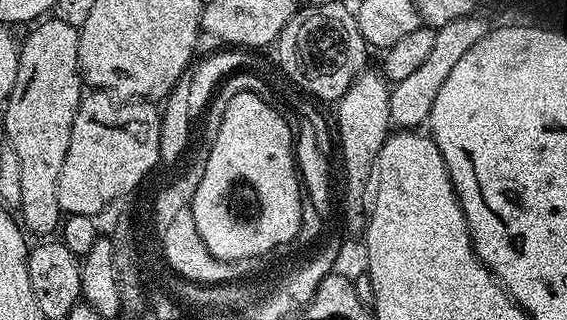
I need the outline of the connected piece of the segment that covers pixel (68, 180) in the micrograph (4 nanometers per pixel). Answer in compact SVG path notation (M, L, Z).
M88 90L81 95L80 109L78 114L74 114L74 126L70 130L70 150L66 150L66 162L62 162L62 174L58 174L58 206L61 213L99 217L99 212L111 200L134 191L147 178L148 171L157 167L156 114L155 103L117 102L113 93L107 90Z

